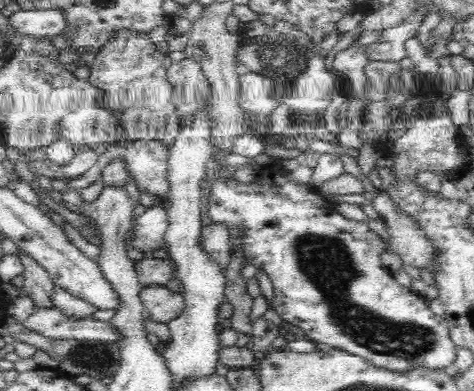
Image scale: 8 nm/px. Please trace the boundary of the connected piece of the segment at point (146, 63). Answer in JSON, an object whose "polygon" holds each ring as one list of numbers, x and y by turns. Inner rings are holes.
{"polygon":[[119,30,105,46,101,47,90,65,86,81,101,90,101,107,107,113,123,110,124,133,133,140,159,140,165,146,173,146,180,130,180,114,173,104,173,87,167,80,166,70,173,61,160,53,157,45,142,35,130,30]]}

